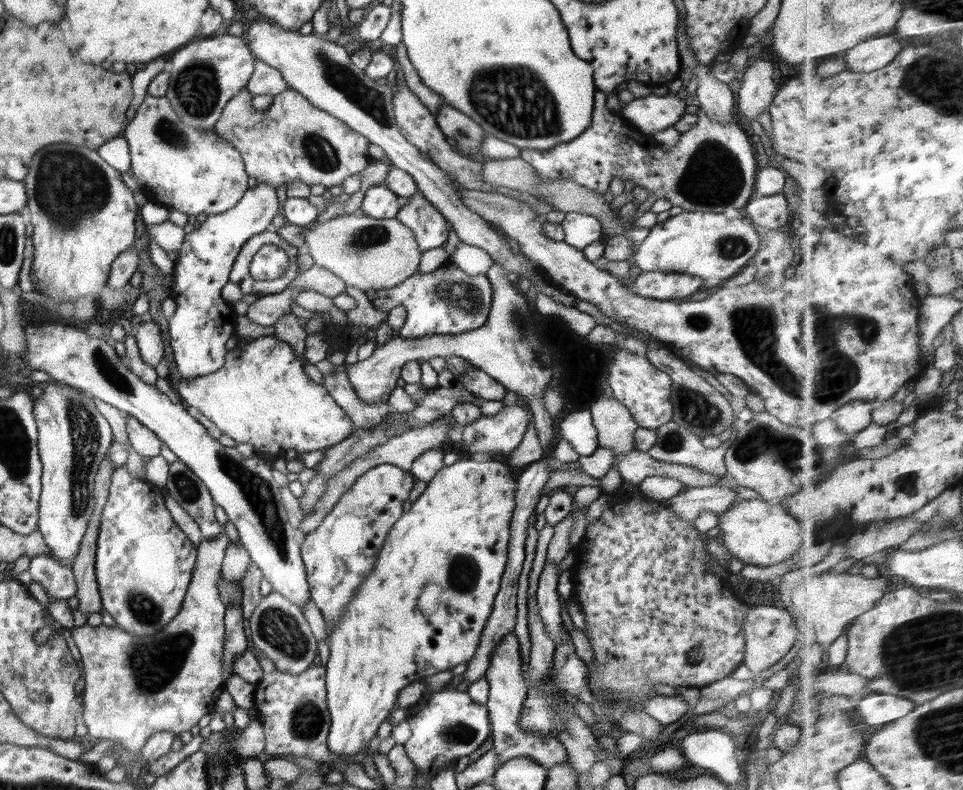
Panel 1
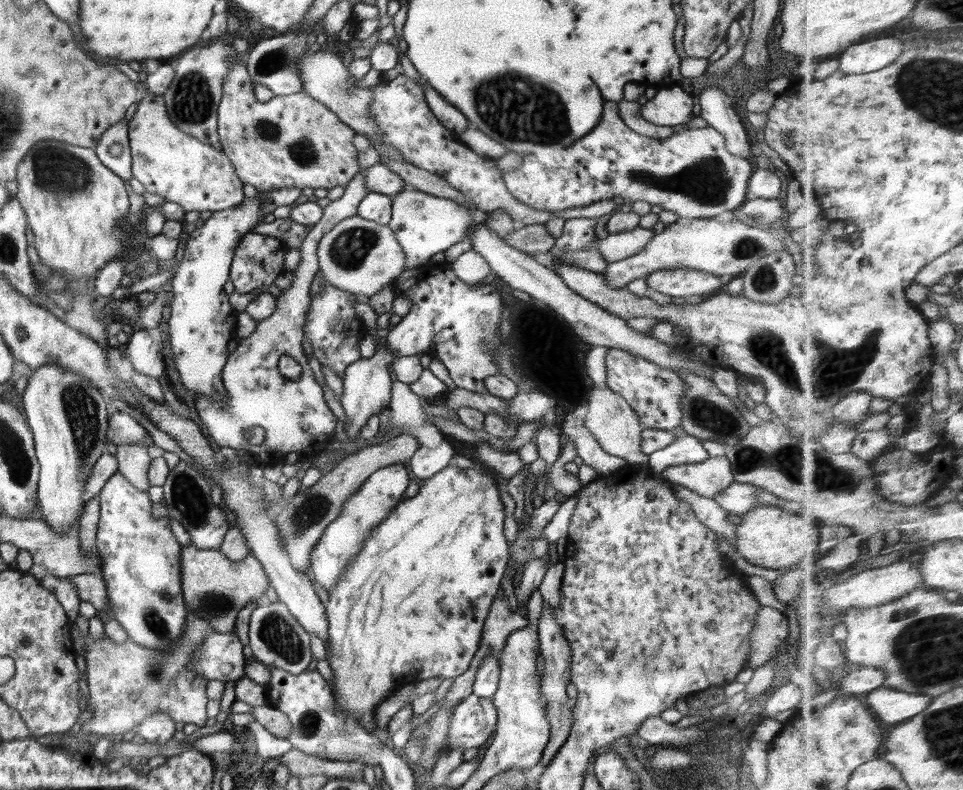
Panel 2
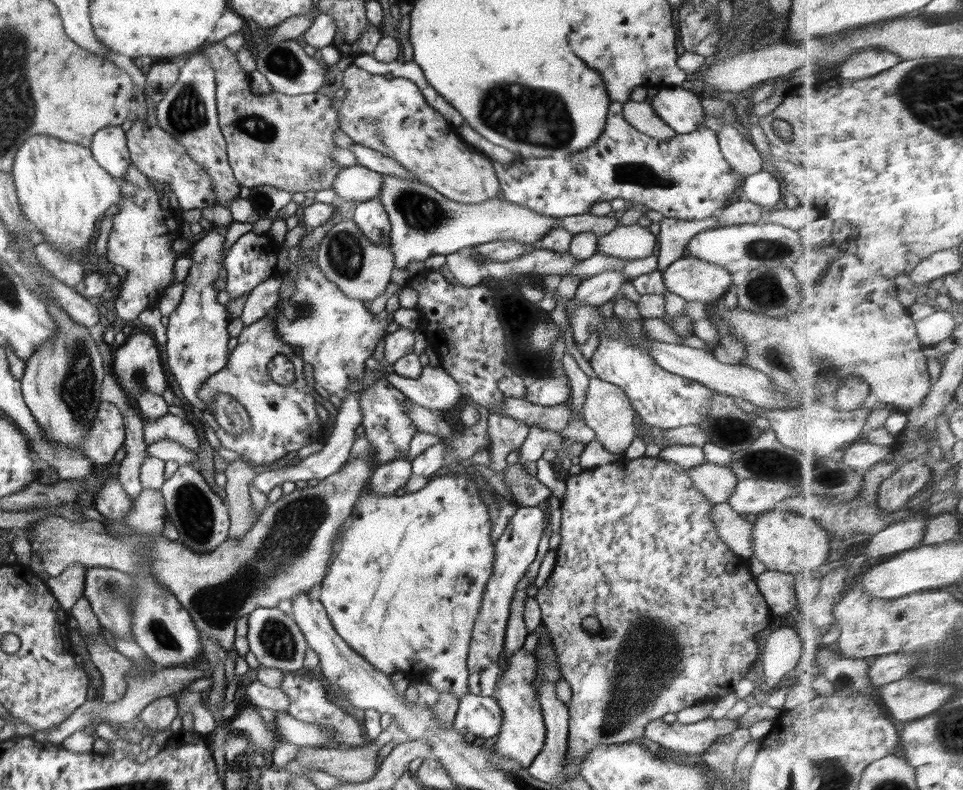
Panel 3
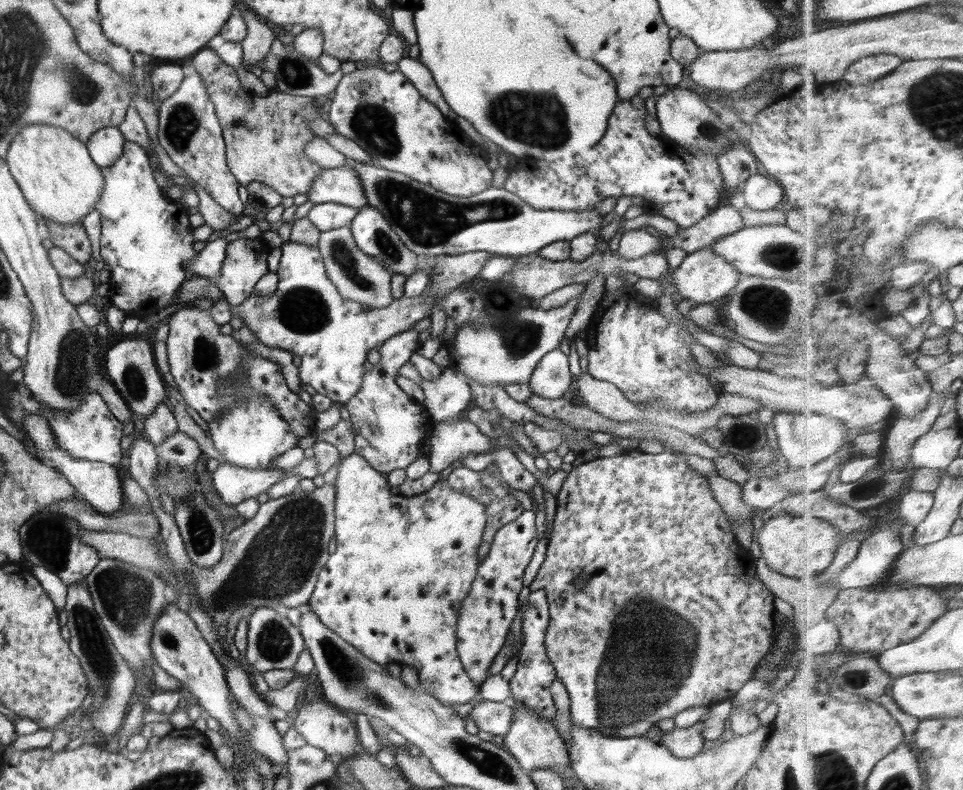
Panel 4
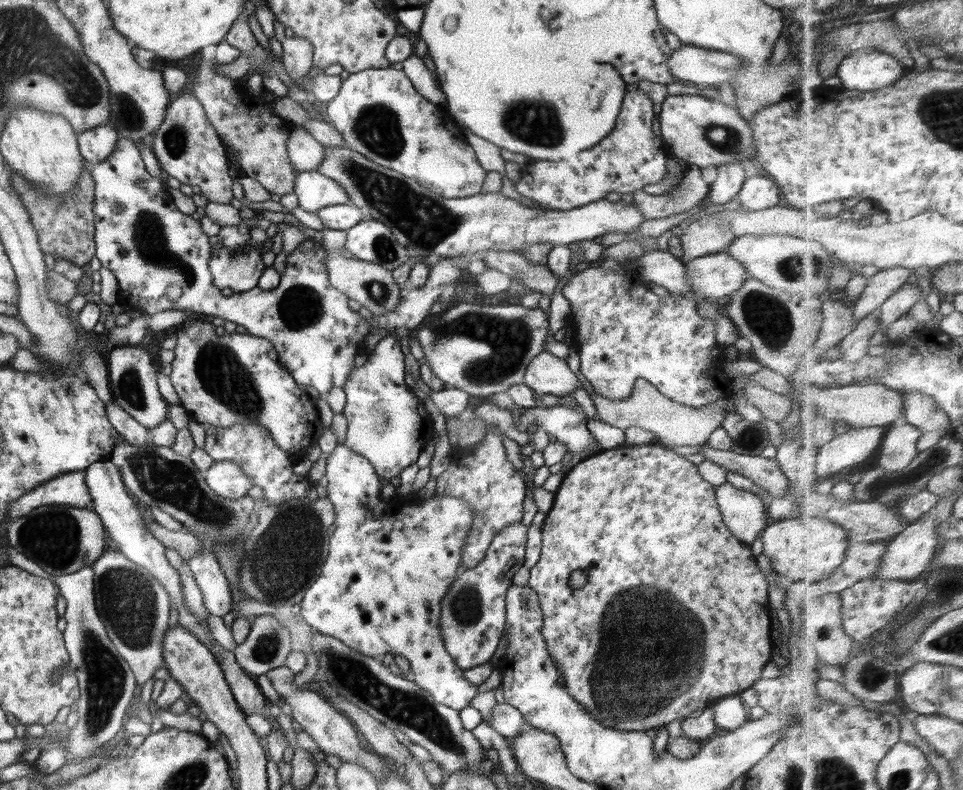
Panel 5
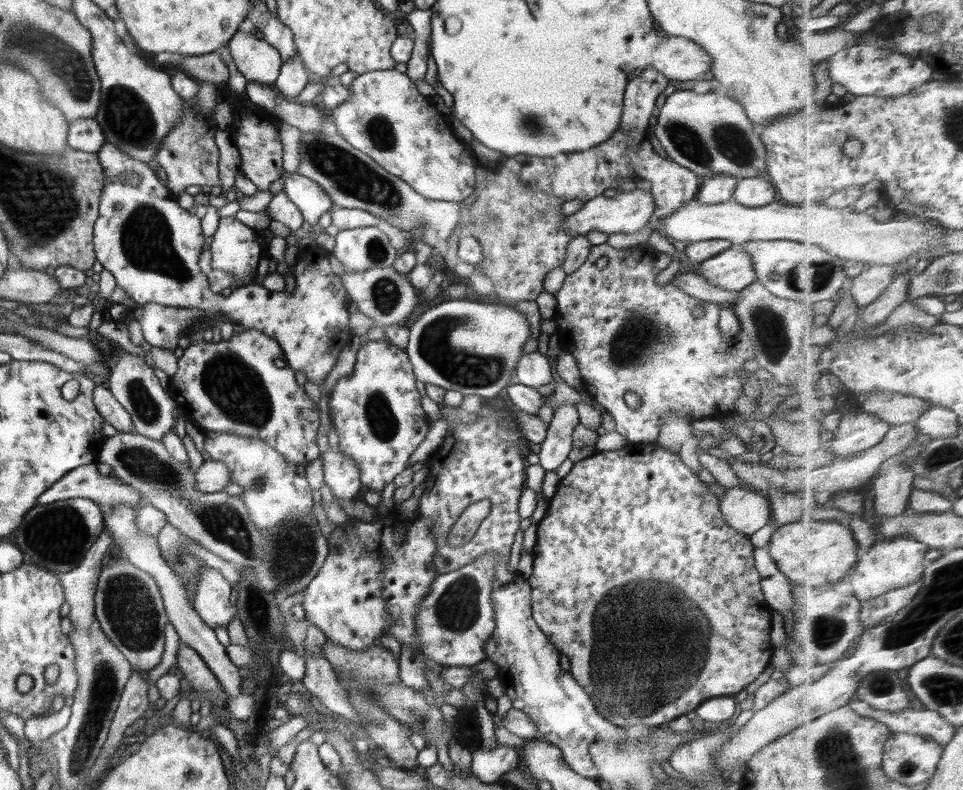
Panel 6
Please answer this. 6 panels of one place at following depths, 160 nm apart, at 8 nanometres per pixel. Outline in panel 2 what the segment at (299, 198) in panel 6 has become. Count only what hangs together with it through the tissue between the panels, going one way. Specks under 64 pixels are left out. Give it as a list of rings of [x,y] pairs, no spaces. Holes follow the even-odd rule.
[[[376,163],[374,166],[360,171],[365,176],[367,192],[385,194],[392,198],[406,187],[405,180],[384,163]]]

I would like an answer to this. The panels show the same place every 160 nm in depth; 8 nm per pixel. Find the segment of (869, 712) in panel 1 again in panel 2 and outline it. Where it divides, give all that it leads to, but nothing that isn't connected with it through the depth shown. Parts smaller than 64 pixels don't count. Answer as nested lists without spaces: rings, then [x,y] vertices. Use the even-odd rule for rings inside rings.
[[[882,687],[867,694],[873,712],[886,724],[898,724],[918,716],[934,702],[932,696],[914,694],[896,688]]]

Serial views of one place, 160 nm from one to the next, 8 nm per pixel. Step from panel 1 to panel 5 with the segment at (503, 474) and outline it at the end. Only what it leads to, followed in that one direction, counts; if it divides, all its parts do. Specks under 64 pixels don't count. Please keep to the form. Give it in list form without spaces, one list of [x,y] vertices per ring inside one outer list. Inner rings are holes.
[[[337,444],[333,448],[333,451],[327,458],[326,475],[324,476],[328,479],[327,498],[333,505],[336,514],[334,521],[336,530],[334,530],[332,537],[329,538],[329,555],[322,565],[320,576],[308,587],[302,603],[300,603],[302,610],[299,618],[305,620],[306,624],[309,624],[312,630],[320,634],[325,634],[326,636],[337,638],[346,644],[346,646],[353,648],[360,654],[364,654],[364,656],[375,658],[378,661],[381,661],[385,654],[399,654],[403,656],[406,660],[409,660],[412,678],[415,683],[420,686],[422,690],[427,690],[436,702],[444,706],[452,707],[457,711],[466,708],[472,698],[478,694],[477,686],[468,682],[468,679],[464,676],[464,671],[452,660],[452,657],[445,649],[443,634],[440,630],[440,603],[442,603],[442,598],[446,596],[448,589],[463,569],[461,566],[462,547],[464,547],[464,541],[466,541],[466,537],[468,537],[468,533],[470,533],[470,526],[472,526],[473,523],[470,506],[468,506],[466,502],[462,502],[460,498],[450,496],[433,496],[426,498],[426,500],[420,499],[418,502],[410,500],[408,504],[404,502],[402,506],[396,506],[396,504],[392,504],[392,502],[389,501],[382,502],[382,500],[380,500],[380,490],[383,482],[376,476],[376,471],[372,468],[372,464],[361,454],[356,454],[344,444]]]

